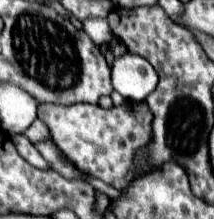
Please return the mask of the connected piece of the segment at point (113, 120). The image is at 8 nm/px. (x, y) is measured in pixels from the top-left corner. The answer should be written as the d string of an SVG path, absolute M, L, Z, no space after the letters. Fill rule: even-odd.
M126 100L120 106L106 110L98 104L40 104L40 120L46 120L54 141L62 141L62 152L78 170L100 178L116 190L122 190L132 180L130 162L138 148L146 146L150 140L152 112L146 102Z

